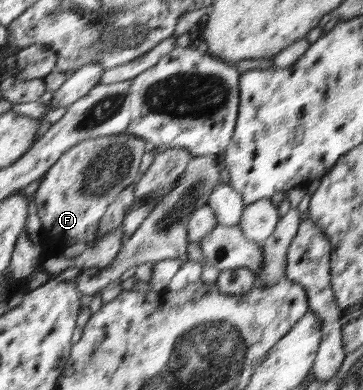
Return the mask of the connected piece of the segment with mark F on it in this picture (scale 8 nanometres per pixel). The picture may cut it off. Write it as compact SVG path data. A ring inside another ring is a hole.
M99 136L95 139L83 140L74 145L40 178L39 189L35 193L37 215L41 220L39 248L43 252L42 259L57 257L65 253L65 249L78 241L89 244L101 227L102 217L110 204L118 198L126 188L130 188L139 179L139 163L145 153L145 140L131 136Z

